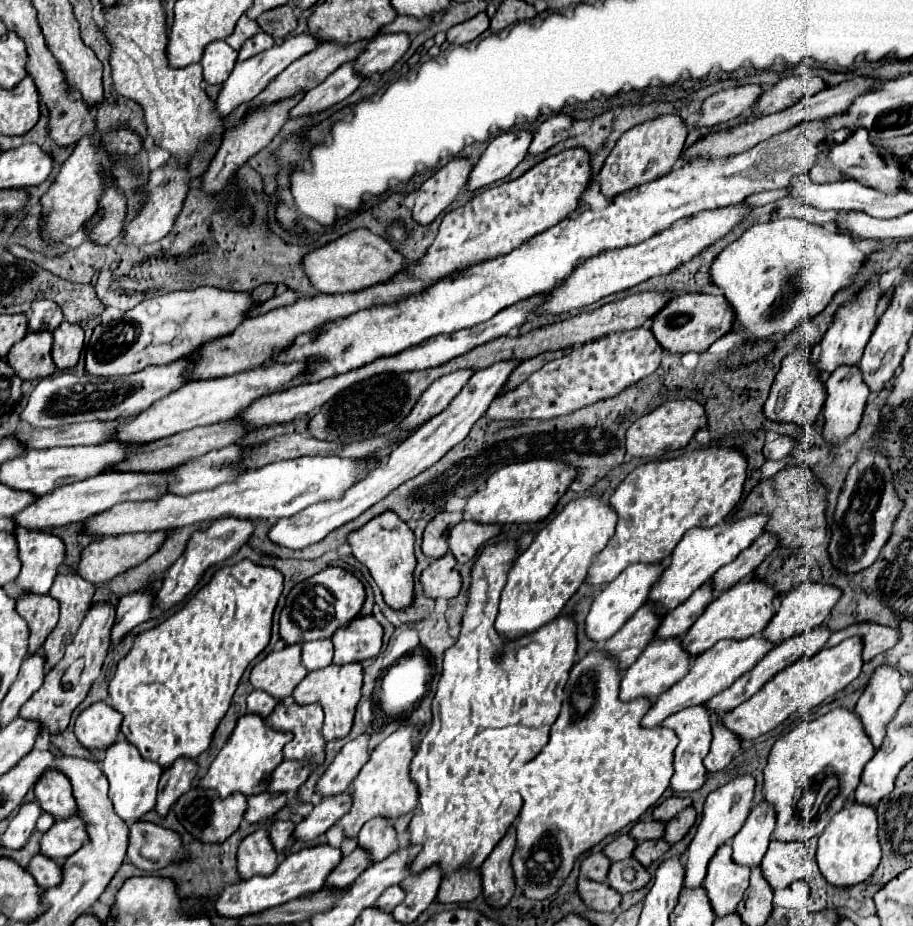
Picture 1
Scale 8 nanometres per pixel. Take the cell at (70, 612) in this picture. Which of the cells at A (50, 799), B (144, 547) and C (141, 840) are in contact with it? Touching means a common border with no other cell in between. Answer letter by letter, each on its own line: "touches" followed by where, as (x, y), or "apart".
A: apart
B: touches (83, 578)
C: apart

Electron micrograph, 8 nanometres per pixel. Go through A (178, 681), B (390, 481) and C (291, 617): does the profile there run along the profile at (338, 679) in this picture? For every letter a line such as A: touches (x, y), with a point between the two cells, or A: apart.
A: apart
B: apart
C: apart

